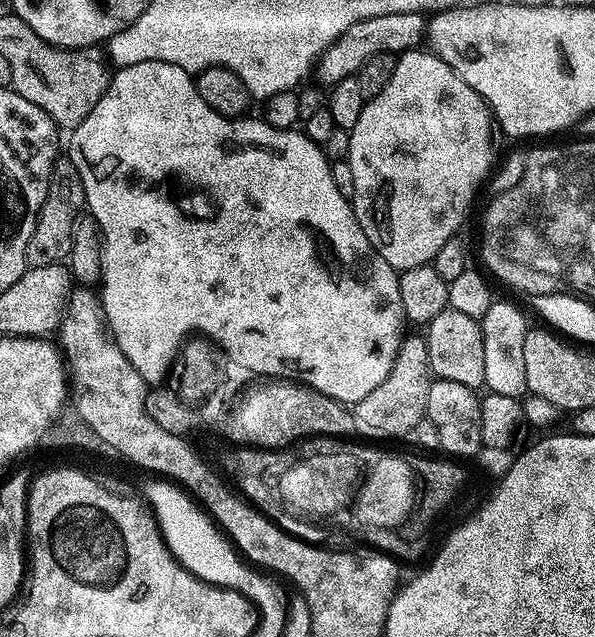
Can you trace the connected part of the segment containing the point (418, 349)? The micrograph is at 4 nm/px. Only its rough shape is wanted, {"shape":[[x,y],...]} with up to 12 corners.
{"shape":[[404,335],[381,386],[353,406],[355,432],[410,437],[427,415],[426,335]]}

